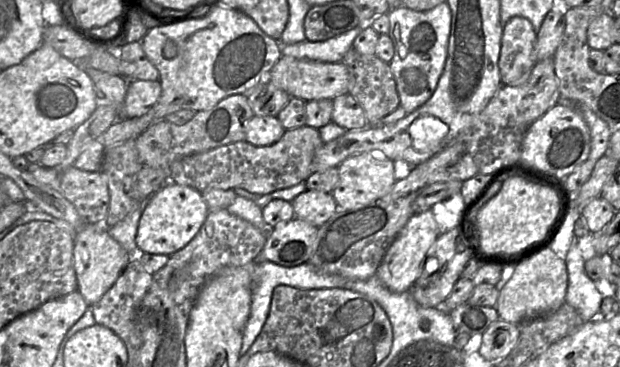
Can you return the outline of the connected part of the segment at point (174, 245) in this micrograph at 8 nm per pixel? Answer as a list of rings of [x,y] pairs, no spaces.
[[[166,182],[151,195],[139,219],[136,246],[139,252],[172,255],[186,246],[205,222],[209,207],[199,191],[172,182]]]

